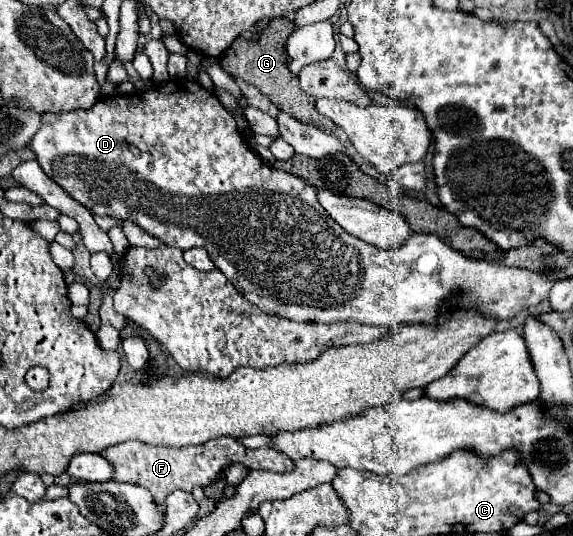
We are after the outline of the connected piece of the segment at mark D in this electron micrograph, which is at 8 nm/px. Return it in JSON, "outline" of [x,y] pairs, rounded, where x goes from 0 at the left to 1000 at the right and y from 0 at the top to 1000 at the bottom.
{"outline":[[[302,147],[284,159],[267,162],[264,170],[253,174],[232,174],[232,177],[197,177],[197,181],[176,181],[159,203],[127,203],[120,211],[75,211],[75,233],[65,244],[65,252],[54,263],[54,282],[65,289],[68,308],[75,319],[99,341],[106,345],[131,375],[148,382],[152,390],[162,394],[162,401],[187,401],[197,409],[211,412],[232,412],[243,420],[250,431],[260,438],[274,442],[281,453],[309,465],[333,465],[333,461],[354,461],[375,498],[393,509],[393,517],[410,532],[410,539],[428,550],[442,569],[449,569],[455,580],[469,588],[487,588],[501,591],[511,599],[557,599],[557,603],[592,603],[592,599],[627,599],[634,606],[654,606],[654,610],[686,610],[686,606],[714,606],[714,603],[756,603],[763,591],[766,565],[787,550],[787,543],[805,543],[805,569],[829,573],[836,569],[843,580],[860,584],[867,595],[892,595],[906,588],[909,580],[923,573],[937,573],[962,539],[962,521],[969,521],[965,506],[962,509],[934,509],[920,502],[902,502],[902,498],[881,498],[881,494],[864,494],[857,487],[836,487],[812,479],[808,472],[787,465],[777,457],[766,442],[759,438],[731,438],[721,435],[710,446],[710,457],[696,457],[682,468],[658,465],[651,457],[640,457],[637,450],[620,446],[609,438],[602,427],[595,427],[574,397],[557,382],[553,375],[553,353],[546,345],[536,345],[536,338],[501,323],[476,315],[462,308],[449,289],[442,289],[424,263],[424,256],[414,244],[410,222],[393,207],[393,200],[382,192],[382,185],[354,166],[347,155],[330,151],[330,147]]]}

